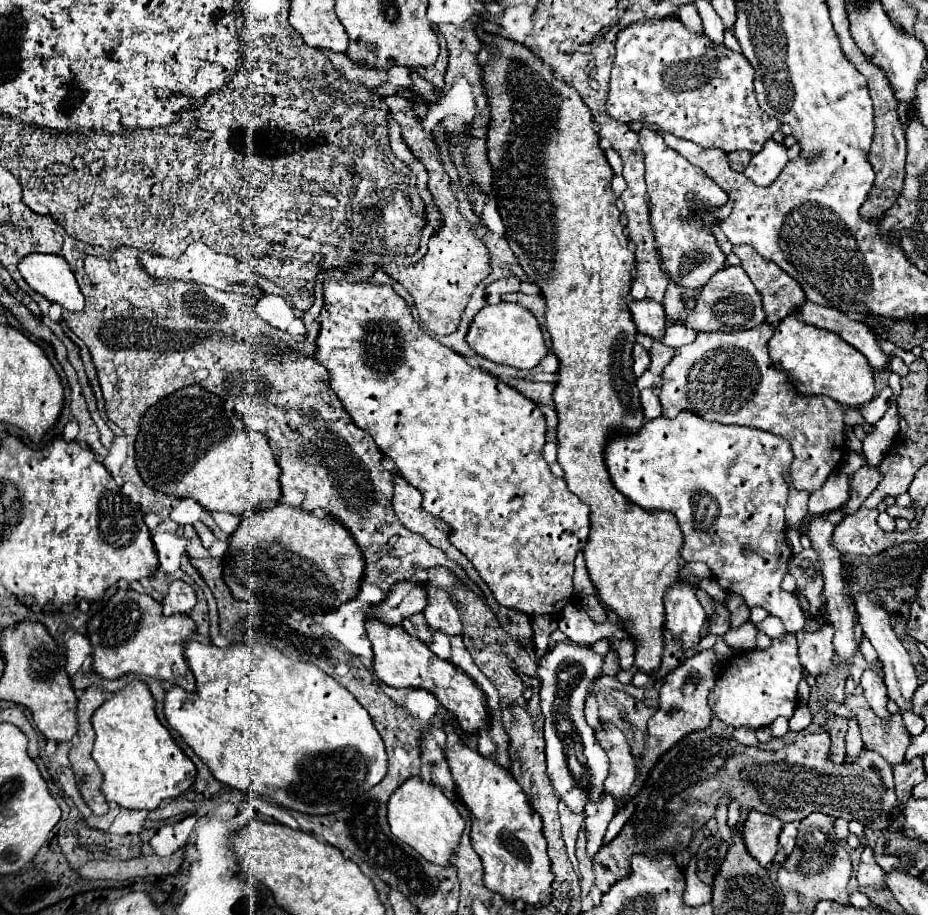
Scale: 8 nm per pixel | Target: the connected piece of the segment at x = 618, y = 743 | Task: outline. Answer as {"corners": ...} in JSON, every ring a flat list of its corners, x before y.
{"corners":[[601,723,601,729,595,731,597,743,605,749,609,757,609,777,605,781,605,793,621,799,635,781,635,757,631,755,629,743,621,729,613,723]]}

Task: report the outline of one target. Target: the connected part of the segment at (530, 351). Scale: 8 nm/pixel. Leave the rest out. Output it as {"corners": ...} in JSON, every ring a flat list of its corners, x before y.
{"corners":[[505,301,497,305,487,305,477,313,467,333,467,343,475,353,487,357,489,361,511,365,517,369,533,369,549,353,543,341,541,327,537,319,531,317,531,311,517,303,505,303]]}

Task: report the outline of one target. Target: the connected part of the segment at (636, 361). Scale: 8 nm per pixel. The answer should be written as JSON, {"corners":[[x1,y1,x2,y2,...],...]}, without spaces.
{"corners":[[635,343,633,347,633,371,637,377,641,377,649,367,649,353,647,349,643,349,639,343]]}

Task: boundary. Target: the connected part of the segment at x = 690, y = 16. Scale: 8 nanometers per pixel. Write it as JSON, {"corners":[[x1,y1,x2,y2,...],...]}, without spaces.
{"corners":[[685,5,683,9,677,11,677,19,693,33,701,33,703,31,703,23,701,23,701,17,697,13,697,9,693,5]]}

